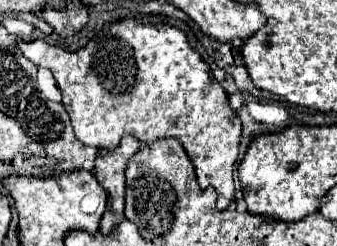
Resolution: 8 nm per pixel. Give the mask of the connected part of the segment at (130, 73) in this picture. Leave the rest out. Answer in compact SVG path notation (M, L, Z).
M124 19L110 27L104 27L90 43L74 53L64 51L62 47L50 45L46 41L18 43L26 59L36 67L46 67L54 73L56 85L62 91L64 107L70 115L74 135L90 147L100 149L102 153L114 151L124 135L136 137L142 145L152 145L154 141L176 137L186 149L196 177L202 189L214 187L218 193L218 209L224 211L234 201L234 163L238 159L242 123L238 115L228 105L228 95L222 85L214 79L210 67L204 59L188 45L186 35L170 25L142 25L134 19Z

